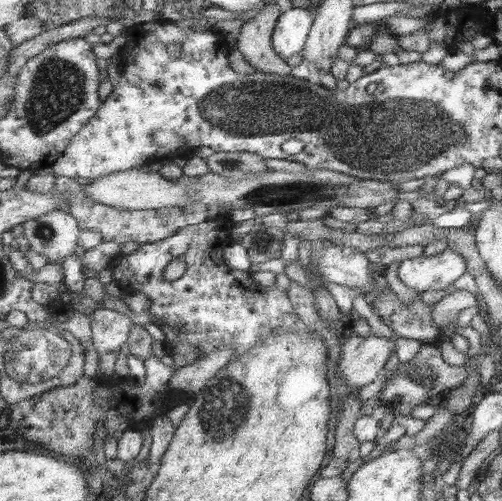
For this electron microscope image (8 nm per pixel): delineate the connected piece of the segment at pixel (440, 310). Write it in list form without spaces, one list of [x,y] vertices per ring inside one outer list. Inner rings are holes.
[[[455,289],[451,294],[445,294],[438,302],[433,304],[433,319],[439,327],[439,332],[443,332],[453,320],[457,318],[463,309],[469,309],[477,305],[477,295],[471,291]]]

